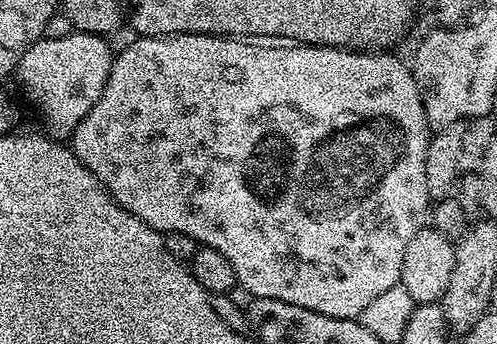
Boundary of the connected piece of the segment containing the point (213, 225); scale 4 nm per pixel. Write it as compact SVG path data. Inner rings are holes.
M176 33L176 34L174 34L174 35L160 35L160 36L158 36L158 37L145 37L145 36L142 36L142 35L139 35L139 36L136 36L136 37L135 37L135 38L134 38L134 39L135 39L135 40L136 40L136 41L131 41L131 42L129 42L129 43L128 43L128 45L127 45L127 46L125 46L125 47L124 47L124 49L123 49L123 50L121 50L121 51L120 51L120 53L119 53L119 50L118 50L118 52L116 52L116 53L115 53L115 54L114 54L114 57L113 57L113 60L112 60L112 63L111 63L111 70L110 70L110 71L109 71L109 79L108 79L108 80L107 80L107 82L106 82L106 83L105 83L105 87L104 87L104 88L103 88L103 90L102 90L102 91L101 91L101 95L100 95L100 96L99 96L99 98L98 98L98 99L97 99L97 103L93 103L93 111L89 111L89 115L85 115L85 119L81 119L81 123L80 123L80 124L79 124L79 126L77 126L77 127L76 127L76 129L75 129L75 132L74 132L74 133L72 133L72 134L71 134L71 136L70 136L70 138L69 138L69 148L71 148L71 150L73 150L73 151L74 151L74 152L75 152L75 154L76 154L76 155L77 155L77 159L78 159L78 160L79 160L79 161L80 161L80 163L81 163L81 164L82 164L82 165L83 165L83 166L85 166L85 168L86 168L86 169L88 169L88 171L89 171L89 172L91 172L91 173L92 173L92 174L93 174L93 175L94 175L94 176L95 176L95 178L96 178L96 179L98 179L98 180L99 180L99 181L100 181L100 183L101 183L101 184L103 184L103 186L105 186L105 187L106 187L106 188L107 188L107 192L108 192L108 193L110 193L110 194L111 194L111 197L112 197L112 198L113 198L113 199L114 199L114 200L115 200L115 201L116 201L116 203L118 203L118 205L120 205L120 206L121 206L121 207L125 207L125 211L129 211L129 212L130 212L130 213L132 213L132 214L133 214L133 215L137 215L137 219L141 219L141 220L142 220L142 221L143 221L143 222L144 222L144 223L146 223L146 224L147 224L147 226L149 226L149 228L150 228L150 229L157 229L157 230L159 230L159 232L160 232L160 233L162 233L162 234L164 234L164 235L166 235L166 234L169 234L169 233L172 233L172 232L173 232L173 231L181 231L181 232L182 232L182 233L184 233L184 234L185 234L185 235L189 235L189 236L190 236L190 237L191 237L191 238L193 238L193 240L194 240L194 241L198 241L198 242L199 242L199 244L200 244L200 245L208 245L208 246L209 246L209 247L213 247L213 251L221 251L221 255L225 255L225 259L229 259L229 263L230 263L230 264L231 264L231 266L233 266L233 271L234 271L234 272L235 272L235 280L236 280L236 282L238 282L238 284L239 284L239 285L240 285L240 286L242 286L242 285L244 285L244 287L245 287L245 288L247 288L247 289L248 289L248 291L249 291L249 292L251 292L251 294L250 294L250 296L251 296L251 297L252 297L252 298L257 298L257 297L268 297L268 298L269 298L269 299L281 299L281 300L282 300L282 301L284 301L284 302L285 302L285 303L293 303L293 304L294 304L294 305L296 305L296 306L297 306L297 307L305 307L305 308L306 308L306 309L308 309L308 310L309 310L309 311L317 311L317 312L318 312L318 313L320 313L320 314L321 314L321 315L329 315L329 316L330 316L330 317L350 317L350 318L352 318L352 319L355 319L355 318L358 318L358 317L359 317L359 316L360 316L360 315L362 315L362 314L363 314L363 312L364 312L364 311L365 311L365 307L369 307L369 303L373 303L373 299L377 299L377 295L385 295L385 291L389 291L389 287L393 287L393 286L394 286L394 285L397 285L397 284L400 284L400 282L401 282L401 262L402 262L402 261L404 261L404 260L405 260L405 247L409 247L409 242L411 242L411 241L412 241L412 240L413 240L413 235L417 235L417 231L421 231L421 230L422 230L422 229L424 229L424 227L425 227L425 226L426 226L426 225L427 225L427 224L428 224L428 221L429 221L429 206L430 206L430 205L431 205L431 204L432 204L432 199L431 199L431 196L430 196L430 195L429 195L429 191L428 191L428 190L427 190L427 188L426 188L426 187L425 187L425 151L426 151L426 150L427 150L427 143L428 143L428 140L429 140L429 130L428 130L428 128L427 128L427 116L426 116L426 115L425 115L425 111L424 111L424 110L423 110L423 100L422 100L422 99L421 99L421 95L420 95L420 94L419 94L419 88L418 88L418 87L417 87L417 83L416 83L416 82L415 82L415 77L414 77L414 76L413 76L413 74L412 74L412 73L411 73L411 67L410 67L410 64L408 64L408 62L407 62L407 61L406 61L406 60L404 60L404 61L402 61L402 59L401 59L401 58L399 58L399 57L394 57L394 56L395 56L395 55L396 55L396 54L395 54L395 53L394 53L394 52L391 52L391 51L352 51L352 50L349 50L349 49L333 49L333 48L331 48L331 46L330 46L330 45L304 45L304 44L302 44L302 43L252 43L252 42L251 42L251 41L250 41L250 40L247 40L247 39L232 39L232 38L229 38L229 37L216 37L216 36L214 36L214 35L212 35L212 34L210 34L210 33Z

